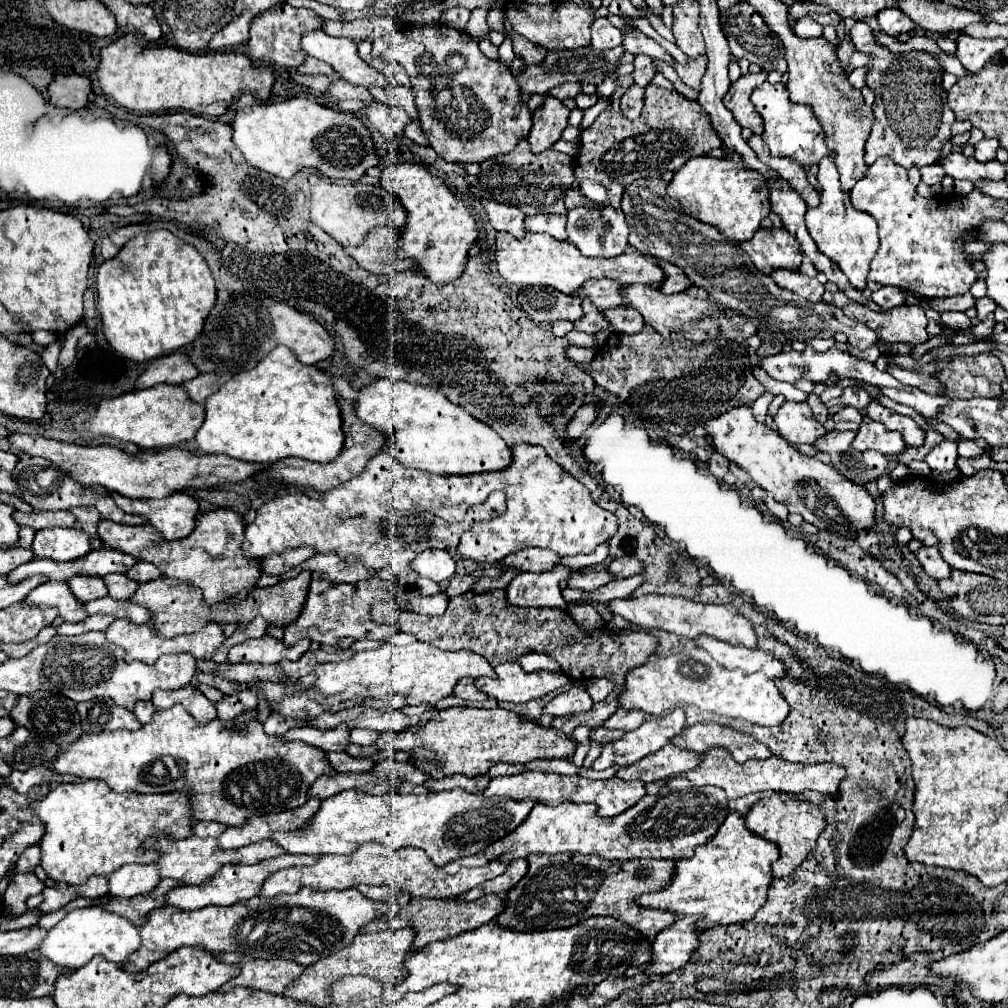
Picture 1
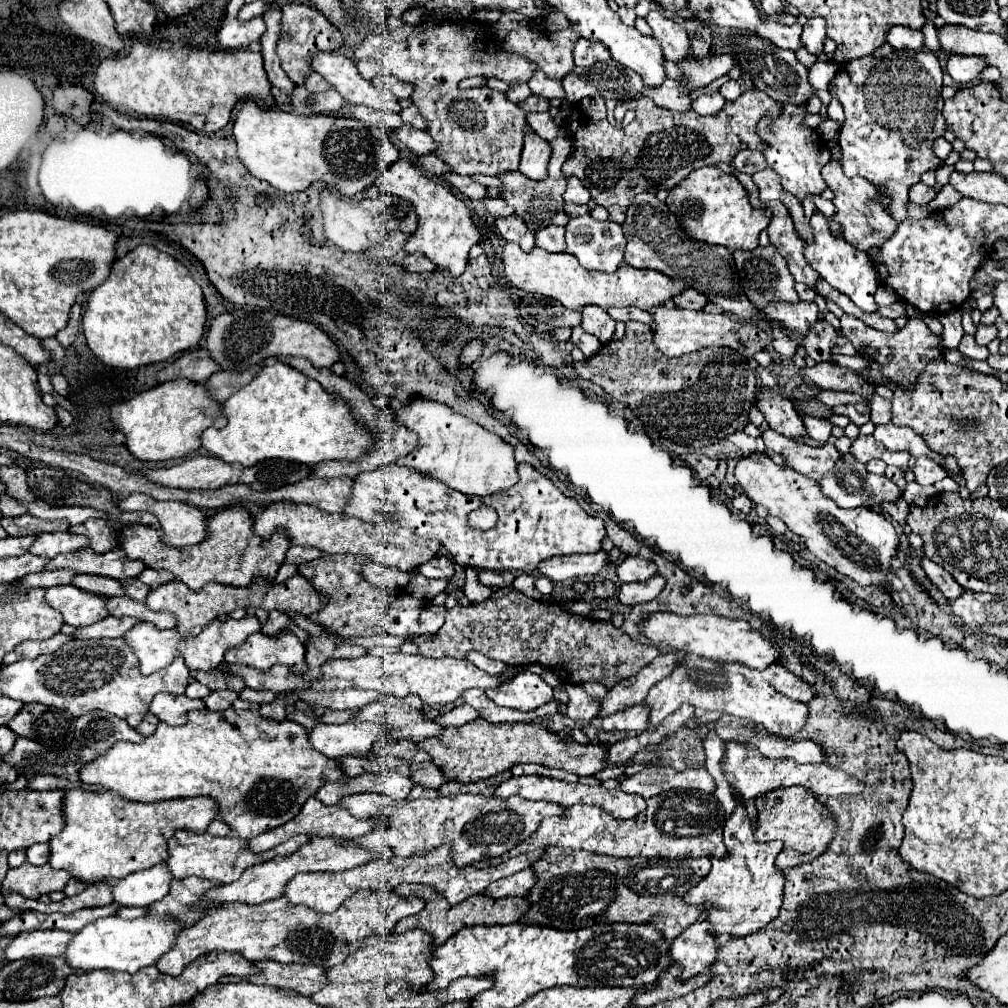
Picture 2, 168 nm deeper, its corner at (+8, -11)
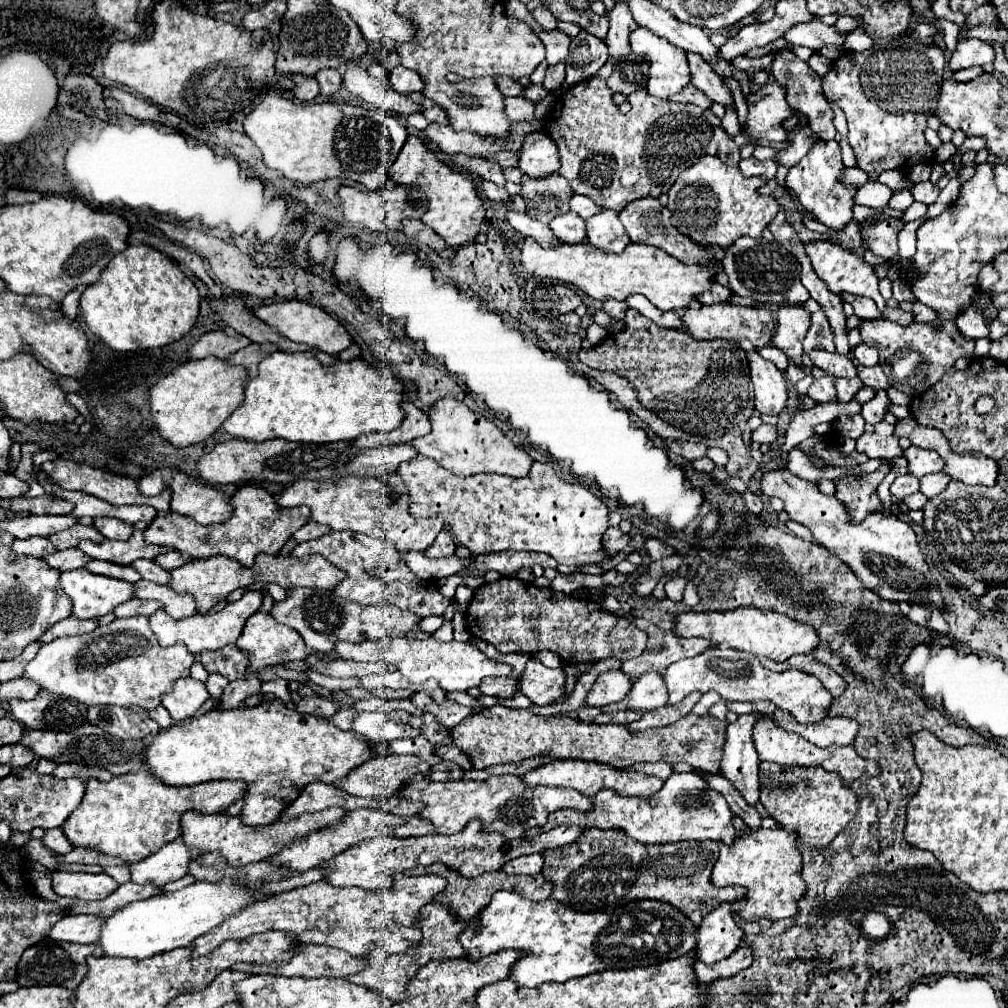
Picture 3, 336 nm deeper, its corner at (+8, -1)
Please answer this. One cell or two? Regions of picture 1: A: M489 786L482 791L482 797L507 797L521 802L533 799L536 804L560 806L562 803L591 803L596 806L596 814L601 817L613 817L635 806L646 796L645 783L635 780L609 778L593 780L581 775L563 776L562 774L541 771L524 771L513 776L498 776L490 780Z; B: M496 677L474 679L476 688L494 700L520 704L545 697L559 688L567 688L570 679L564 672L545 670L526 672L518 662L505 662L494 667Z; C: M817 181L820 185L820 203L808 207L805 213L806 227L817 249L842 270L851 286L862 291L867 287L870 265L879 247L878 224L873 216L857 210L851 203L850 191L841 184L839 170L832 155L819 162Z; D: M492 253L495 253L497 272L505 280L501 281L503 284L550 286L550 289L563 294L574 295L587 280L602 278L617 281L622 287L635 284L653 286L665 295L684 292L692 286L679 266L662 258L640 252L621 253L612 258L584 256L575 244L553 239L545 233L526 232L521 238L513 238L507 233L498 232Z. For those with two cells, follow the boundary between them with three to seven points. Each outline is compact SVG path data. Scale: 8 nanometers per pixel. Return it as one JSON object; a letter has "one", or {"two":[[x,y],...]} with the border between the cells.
{"A":"one","B":"one","C":"one","D":{"two":[[656,257],[656,263],[663,271],[662,280],[658,288]]}}

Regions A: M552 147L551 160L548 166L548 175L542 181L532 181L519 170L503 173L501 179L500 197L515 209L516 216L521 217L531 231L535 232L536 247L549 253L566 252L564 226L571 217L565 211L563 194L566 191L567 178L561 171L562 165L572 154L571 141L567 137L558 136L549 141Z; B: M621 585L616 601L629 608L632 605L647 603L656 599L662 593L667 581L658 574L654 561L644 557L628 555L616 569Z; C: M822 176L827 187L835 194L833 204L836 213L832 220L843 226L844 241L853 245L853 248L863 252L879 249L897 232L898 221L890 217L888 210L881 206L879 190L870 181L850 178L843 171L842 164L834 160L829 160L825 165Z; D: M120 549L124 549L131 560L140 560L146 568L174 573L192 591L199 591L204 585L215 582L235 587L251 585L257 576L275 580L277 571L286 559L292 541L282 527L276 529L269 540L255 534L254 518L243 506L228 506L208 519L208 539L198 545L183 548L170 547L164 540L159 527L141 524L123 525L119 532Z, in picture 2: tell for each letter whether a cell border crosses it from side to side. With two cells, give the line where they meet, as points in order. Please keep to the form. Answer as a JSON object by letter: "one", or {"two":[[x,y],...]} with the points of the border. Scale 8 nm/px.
{"A":{"two":[[563,226],[549,225],[535,232]]},"B":{"two":[[657,574],[655,573],[644,580],[623,583]]},"C":"one","D":"one"}

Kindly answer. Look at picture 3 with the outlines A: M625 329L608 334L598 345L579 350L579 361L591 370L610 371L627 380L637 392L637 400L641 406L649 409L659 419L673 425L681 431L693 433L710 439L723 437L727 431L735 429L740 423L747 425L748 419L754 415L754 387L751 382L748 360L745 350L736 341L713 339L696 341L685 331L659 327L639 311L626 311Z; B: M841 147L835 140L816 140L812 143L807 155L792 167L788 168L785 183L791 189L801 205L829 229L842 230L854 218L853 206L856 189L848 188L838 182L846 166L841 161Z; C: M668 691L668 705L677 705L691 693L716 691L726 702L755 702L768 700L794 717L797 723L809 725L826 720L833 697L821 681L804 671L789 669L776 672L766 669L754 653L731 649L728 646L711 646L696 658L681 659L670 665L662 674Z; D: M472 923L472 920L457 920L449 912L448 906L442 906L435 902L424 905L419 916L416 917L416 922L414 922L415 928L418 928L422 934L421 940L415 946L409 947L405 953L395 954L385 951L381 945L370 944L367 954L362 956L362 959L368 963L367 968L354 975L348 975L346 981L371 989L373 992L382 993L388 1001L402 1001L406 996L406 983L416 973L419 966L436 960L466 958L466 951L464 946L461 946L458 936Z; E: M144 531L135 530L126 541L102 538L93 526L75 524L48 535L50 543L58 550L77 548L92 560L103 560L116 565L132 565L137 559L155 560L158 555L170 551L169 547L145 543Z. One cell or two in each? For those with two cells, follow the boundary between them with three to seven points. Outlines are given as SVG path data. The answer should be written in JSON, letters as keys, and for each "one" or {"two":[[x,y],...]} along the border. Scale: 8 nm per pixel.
{"A":"one","B":"one","C":"one","D":"one","E":{"two":[[104,539],[100,542],[81,539],[75,545],[76,547]]}}

